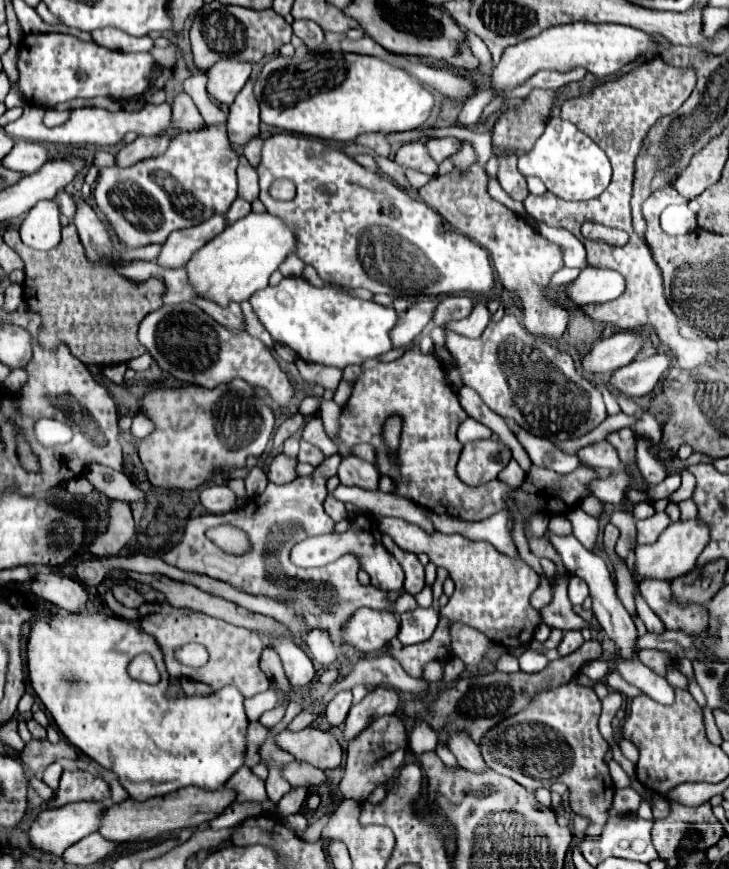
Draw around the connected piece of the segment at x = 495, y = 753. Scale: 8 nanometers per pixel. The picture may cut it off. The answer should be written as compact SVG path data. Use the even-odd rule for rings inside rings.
M570 682L556 690L536 694L536 700L524 712L502 720L480 744L484 760L494 760L494 772L516 780L526 790L564 782L570 790L572 810L592 822L586 832L588 838L600 836L614 796L614 784L610 784L604 762L610 746L598 732L600 712L602 706L594 690Z

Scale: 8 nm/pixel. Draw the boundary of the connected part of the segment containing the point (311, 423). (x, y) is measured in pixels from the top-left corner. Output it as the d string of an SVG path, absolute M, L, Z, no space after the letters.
M314 416L314 418L310 418L310 420L306 422L306 426L304 426L304 430L302 430L302 440L306 440L306 442L314 444L316 448L320 448L326 458L338 452L336 444L328 438L328 434L326 434L326 430L324 430L324 424L322 424L322 418L320 418L320 416Z

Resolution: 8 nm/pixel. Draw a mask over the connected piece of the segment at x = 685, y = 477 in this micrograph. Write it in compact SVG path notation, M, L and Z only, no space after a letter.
M682 472L682 486L670 496L672 502L682 502L682 500L688 500L692 494L694 494L694 488L696 488L696 480L690 472Z

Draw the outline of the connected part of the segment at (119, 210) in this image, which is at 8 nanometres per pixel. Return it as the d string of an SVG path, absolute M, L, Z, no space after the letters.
M226 126L180 132L158 158L142 160L130 168L102 168L94 186L94 200L124 244L132 248L164 244L170 232L196 226L214 212L230 208L238 188L236 164L238 152L230 148Z

